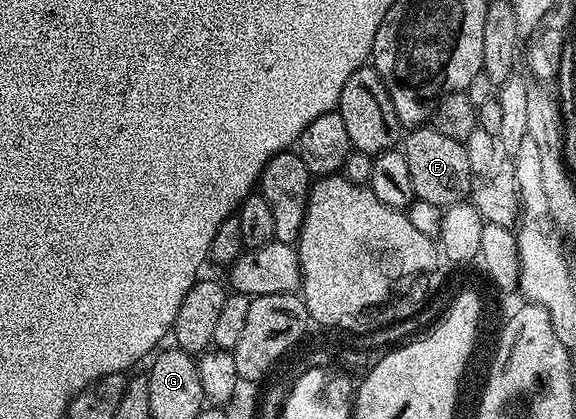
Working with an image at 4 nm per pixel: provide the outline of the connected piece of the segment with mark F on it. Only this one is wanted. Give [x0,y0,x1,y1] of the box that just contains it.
[403,125,475,209]

